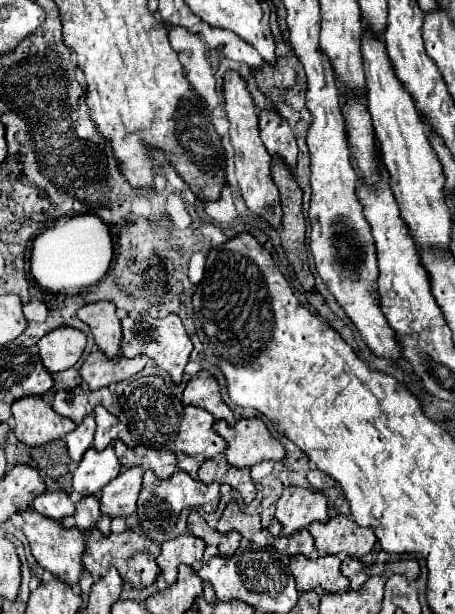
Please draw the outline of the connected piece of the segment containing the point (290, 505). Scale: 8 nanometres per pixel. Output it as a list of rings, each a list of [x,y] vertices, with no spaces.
[[[285,487],[275,503],[277,521],[283,525],[283,535],[307,527],[313,521],[327,523],[327,497],[321,491],[305,487]]]

